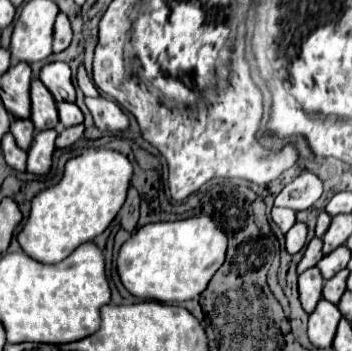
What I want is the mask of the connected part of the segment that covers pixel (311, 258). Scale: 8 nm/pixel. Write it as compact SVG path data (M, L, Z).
M315 237L315 239L309 241L309 245L307 245L307 249L305 249L305 255L303 255L301 263L297 265L297 273L303 273L303 271L307 271L309 267L315 267L315 263L319 263L319 261L323 259L321 247L323 247L323 239L317 239L317 237Z

